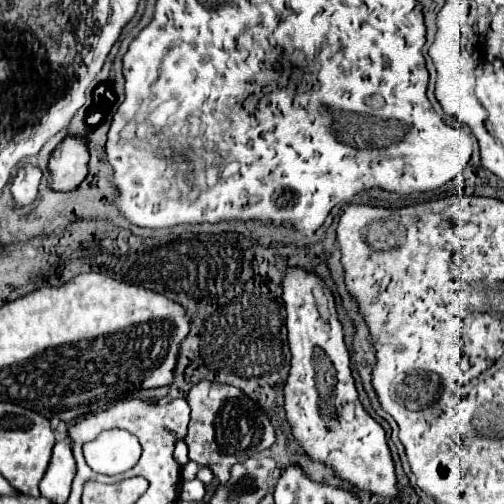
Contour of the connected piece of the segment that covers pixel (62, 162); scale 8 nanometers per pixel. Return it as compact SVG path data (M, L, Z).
M76 136L64 138L60 146L52 152L48 160L48 188L54 192L72 192L80 186L80 182L86 178L86 160L88 160L86 144L78 140Z

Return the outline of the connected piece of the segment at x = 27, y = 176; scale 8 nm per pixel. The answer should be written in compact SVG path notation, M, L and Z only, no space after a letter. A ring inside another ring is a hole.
M24 166L16 172L16 176L10 182L10 194L16 208L28 206L34 202L40 178L42 178L42 172L34 166Z

